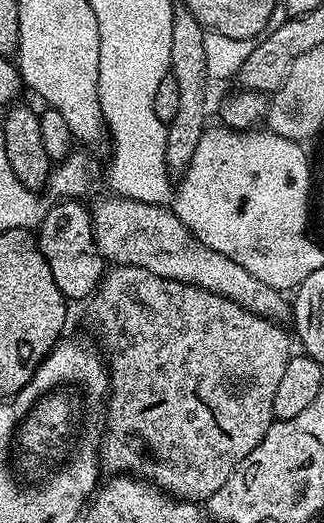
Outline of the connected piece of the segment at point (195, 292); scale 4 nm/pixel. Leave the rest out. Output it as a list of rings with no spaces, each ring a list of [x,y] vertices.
[[[110,266],[102,275],[101,284],[89,296],[87,306],[89,306],[89,327],[94,335],[92,338],[103,352],[103,359],[109,372],[109,394],[103,412],[103,434],[99,439],[100,470],[109,471],[105,473],[110,476],[128,473],[152,483],[154,487],[160,487],[164,494],[178,499],[208,501],[215,493],[215,489],[219,489],[219,485],[223,485],[223,481],[227,481],[227,477],[235,473],[243,457],[247,457],[247,453],[251,453],[251,449],[255,449],[255,445],[263,441],[267,429],[275,421],[273,418],[275,392],[283,372],[287,370],[287,361],[291,354],[290,332],[288,330],[285,332],[280,322],[259,317],[223,295],[216,295],[190,283],[164,279],[138,267]]]

